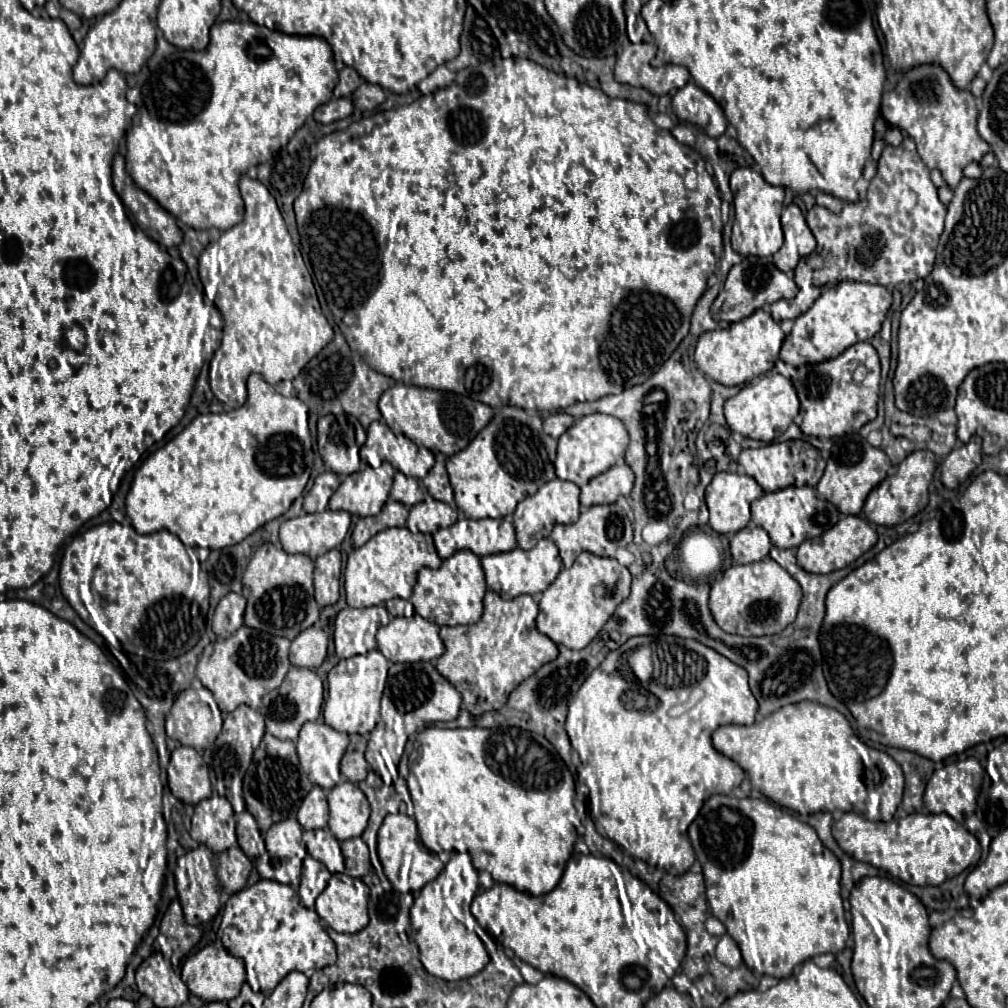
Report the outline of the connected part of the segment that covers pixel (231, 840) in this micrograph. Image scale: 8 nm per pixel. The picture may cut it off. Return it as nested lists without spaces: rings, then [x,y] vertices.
[[[216,792],[202,800],[194,810],[190,836],[214,854],[236,846],[236,822],[230,802]]]

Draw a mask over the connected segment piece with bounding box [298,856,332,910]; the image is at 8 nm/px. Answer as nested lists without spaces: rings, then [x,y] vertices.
[[[306,856],[304,866],[302,866],[302,882],[300,882],[300,890],[298,890],[300,902],[312,910],[316,898],[322,894],[322,890],[326,888],[330,878],[332,878],[332,874],[328,872],[328,868],[322,862],[318,862],[312,856]]]

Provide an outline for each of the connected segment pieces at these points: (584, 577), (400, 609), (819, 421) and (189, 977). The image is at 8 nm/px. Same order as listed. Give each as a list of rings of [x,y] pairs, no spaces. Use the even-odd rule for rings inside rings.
[[[582,552],[574,566],[562,568],[558,578],[542,592],[540,612],[536,626],[556,644],[562,644],[570,650],[586,648],[596,634],[610,620],[614,610],[630,594],[630,572],[626,566],[618,564],[616,558],[602,558],[590,552]]]
[[[392,598],[386,602],[386,608],[390,612],[390,616],[411,617],[414,615],[413,605],[402,598]]]
[[[858,342],[844,350],[840,356],[810,366],[796,368],[792,376],[800,400],[800,430],[816,438],[834,438],[860,430],[876,418],[880,360],[872,344]]]
[[[214,944],[192,954],[182,966],[182,980],[186,982],[190,994],[200,996],[206,1002],[228,1002],[240,994],[240,988],[246,980],[244,960],[226,952],[226,948],[216,948]]]

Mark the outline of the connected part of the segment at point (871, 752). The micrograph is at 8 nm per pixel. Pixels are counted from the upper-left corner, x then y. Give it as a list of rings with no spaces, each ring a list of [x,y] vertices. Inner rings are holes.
[[[798,702],[782,706],[780,710],[766,716],[762,722],[752,726],[720,726],[712,734],[714,748],[742,766],[748,774],[752,786],[780,807],[794,810],[798,814],[814,812],[858,812],[868,820],[892,820],[898,804],[902,802],[904,776],[898,762],[894,762],[886,752],[867,746],[853,732],[844,714],[834,708],[822,706],[818,702]]]

